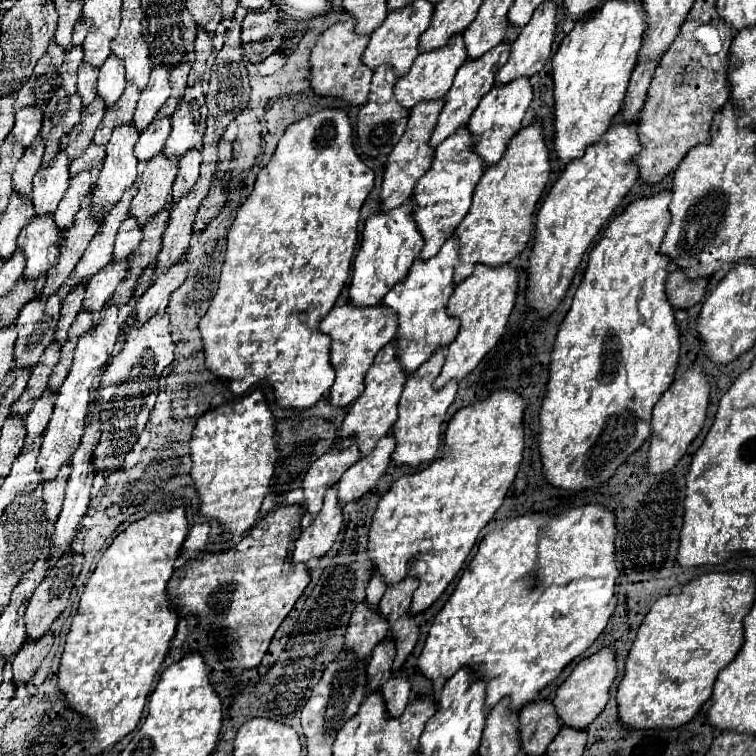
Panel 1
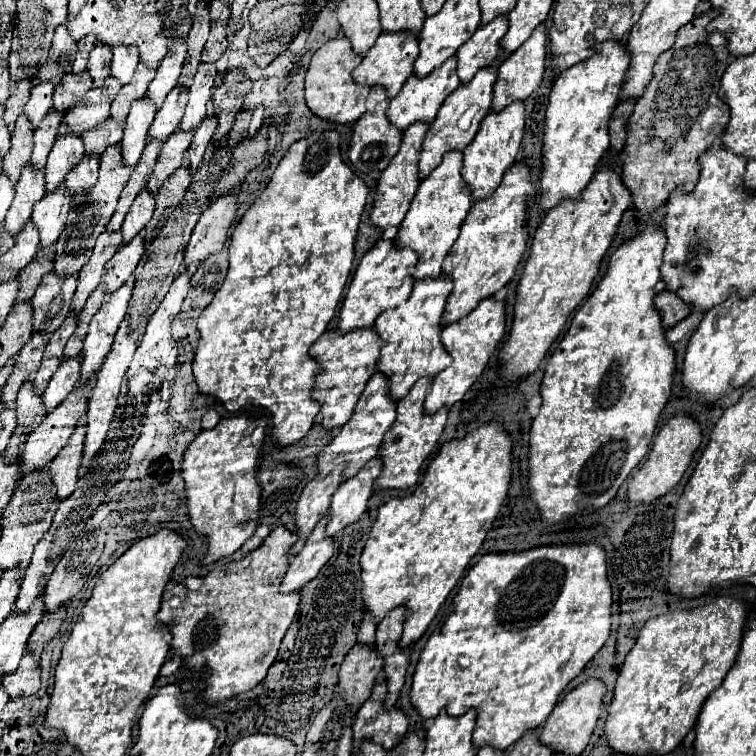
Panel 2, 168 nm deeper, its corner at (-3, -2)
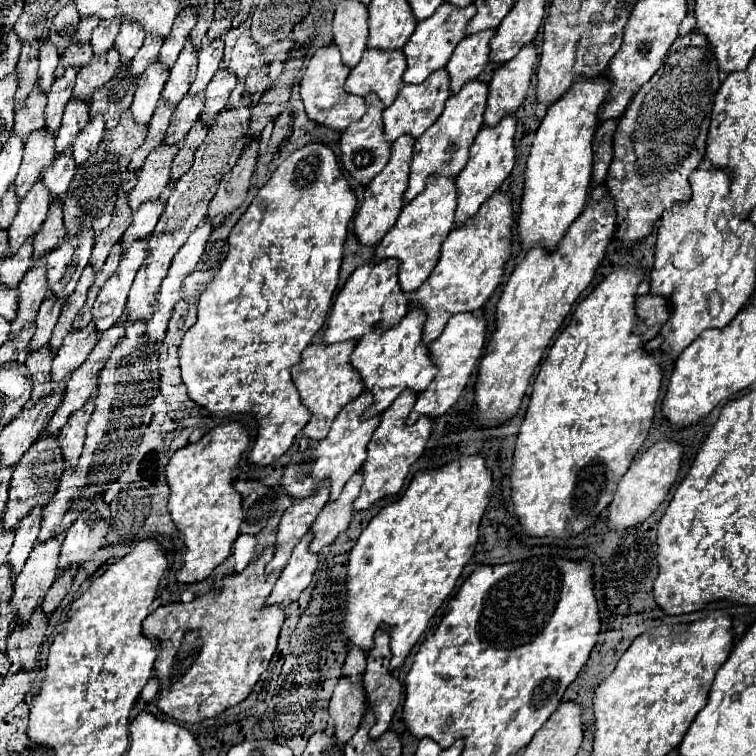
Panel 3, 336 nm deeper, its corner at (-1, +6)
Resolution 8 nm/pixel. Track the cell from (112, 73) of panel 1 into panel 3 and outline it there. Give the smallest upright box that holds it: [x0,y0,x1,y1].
[115,22,145,62]

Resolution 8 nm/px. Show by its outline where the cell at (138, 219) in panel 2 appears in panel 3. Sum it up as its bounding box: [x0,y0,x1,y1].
[127,146,179,212]

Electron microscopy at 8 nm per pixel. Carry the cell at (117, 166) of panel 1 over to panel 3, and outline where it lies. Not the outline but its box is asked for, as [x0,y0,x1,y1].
[131,64,169,124]

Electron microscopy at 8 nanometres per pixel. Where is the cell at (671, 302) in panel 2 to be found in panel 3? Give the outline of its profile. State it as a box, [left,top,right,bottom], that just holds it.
[635,294,669,340]

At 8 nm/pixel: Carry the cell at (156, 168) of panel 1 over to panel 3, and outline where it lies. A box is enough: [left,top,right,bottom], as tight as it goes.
[163,94,203,146]

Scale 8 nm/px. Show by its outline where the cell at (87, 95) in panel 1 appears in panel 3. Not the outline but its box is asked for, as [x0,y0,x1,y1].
[91,22,121,56]

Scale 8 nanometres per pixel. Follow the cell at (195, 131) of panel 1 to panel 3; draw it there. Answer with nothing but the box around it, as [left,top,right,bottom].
[189,40,223,96]

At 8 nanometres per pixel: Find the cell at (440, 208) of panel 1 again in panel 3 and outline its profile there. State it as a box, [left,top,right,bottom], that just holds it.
[373,174,457,292]

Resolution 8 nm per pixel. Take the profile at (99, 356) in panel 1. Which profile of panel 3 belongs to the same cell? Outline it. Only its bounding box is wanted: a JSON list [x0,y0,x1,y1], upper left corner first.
[91,240,147,334]

